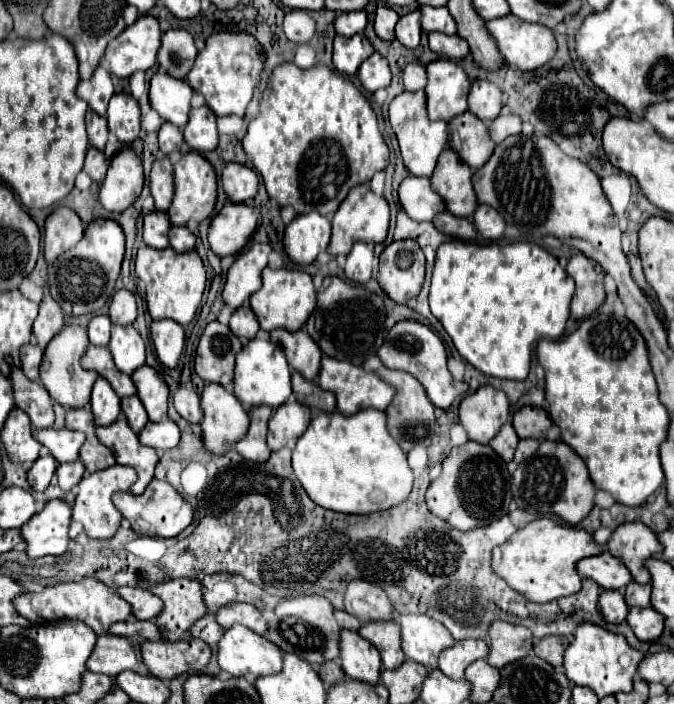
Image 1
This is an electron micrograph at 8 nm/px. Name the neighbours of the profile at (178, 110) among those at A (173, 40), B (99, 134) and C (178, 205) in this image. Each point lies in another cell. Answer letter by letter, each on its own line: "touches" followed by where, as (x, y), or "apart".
A: touches (169, 74)
B: apart
C: apart

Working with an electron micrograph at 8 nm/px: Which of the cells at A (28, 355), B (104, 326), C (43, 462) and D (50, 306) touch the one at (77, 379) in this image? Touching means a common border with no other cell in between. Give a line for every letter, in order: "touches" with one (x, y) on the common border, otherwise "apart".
A: touches (40, 363)
B: touches (88, 336)
C: apart
D: touches (55, 335)

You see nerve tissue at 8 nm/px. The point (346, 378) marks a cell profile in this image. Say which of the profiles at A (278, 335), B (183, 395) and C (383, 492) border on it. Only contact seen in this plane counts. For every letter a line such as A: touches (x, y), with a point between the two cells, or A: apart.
A: touches (320, 367)
B: apart
C: touches (360, 410)

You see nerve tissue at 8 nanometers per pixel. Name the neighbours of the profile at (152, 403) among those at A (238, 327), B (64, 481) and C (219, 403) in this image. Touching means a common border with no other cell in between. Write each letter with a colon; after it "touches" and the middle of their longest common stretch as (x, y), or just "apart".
A: apart
B: apart
C: apart

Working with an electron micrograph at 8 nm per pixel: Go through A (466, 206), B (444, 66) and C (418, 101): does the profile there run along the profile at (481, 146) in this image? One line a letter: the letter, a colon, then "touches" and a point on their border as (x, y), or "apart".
A: touches (460, 158)
B: touches (457, 114)
C: touches (448, 133)

